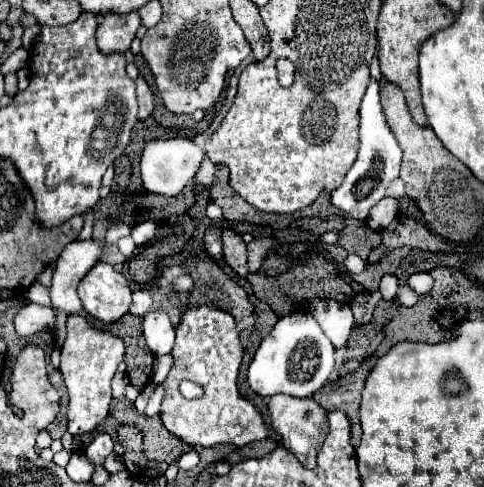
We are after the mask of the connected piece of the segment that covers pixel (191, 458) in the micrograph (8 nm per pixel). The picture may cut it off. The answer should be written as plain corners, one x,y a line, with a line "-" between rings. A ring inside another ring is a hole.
189,451
189,453
185,453
185,455
181,455
181,457
177,459
177,467
179,467
179,471
195,469
197,463
199,463
199,455
197,455
197,451

